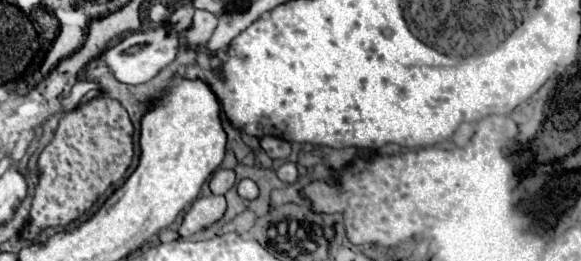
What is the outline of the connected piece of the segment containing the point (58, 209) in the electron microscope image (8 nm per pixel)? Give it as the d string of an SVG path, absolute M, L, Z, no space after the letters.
M110 98L90 100L64 114L52 142L38 156L40 180L22 238L34 240L42 230L50 226L66 226L90 210L98 196L116 184L128 170L134 156L132 134L134 126L128 112L120 102Z

